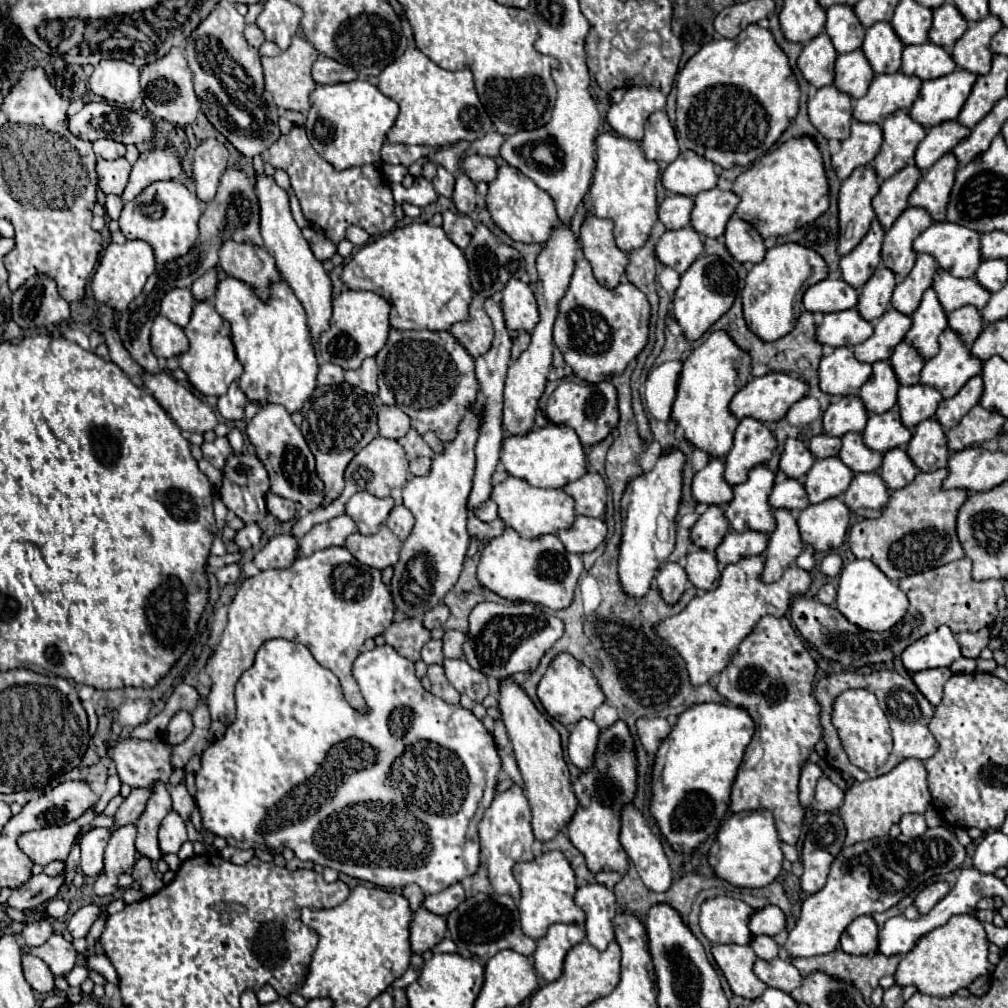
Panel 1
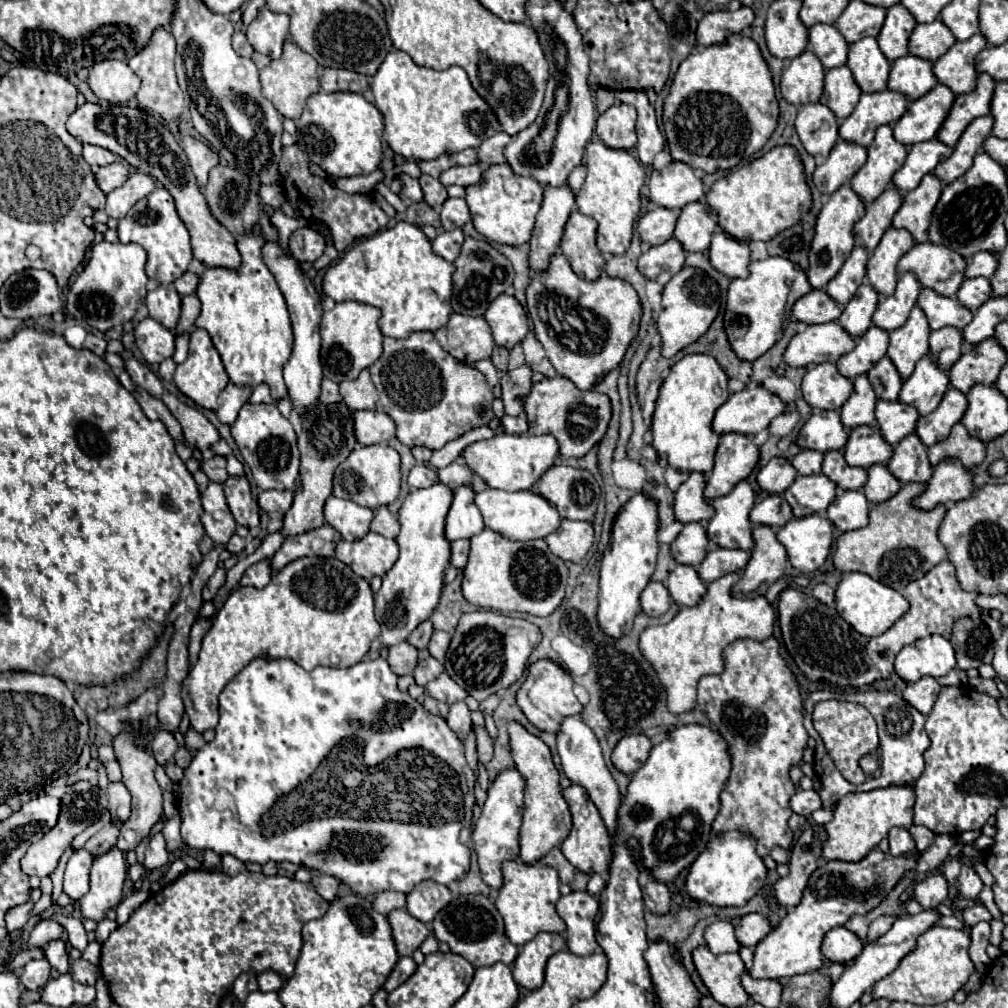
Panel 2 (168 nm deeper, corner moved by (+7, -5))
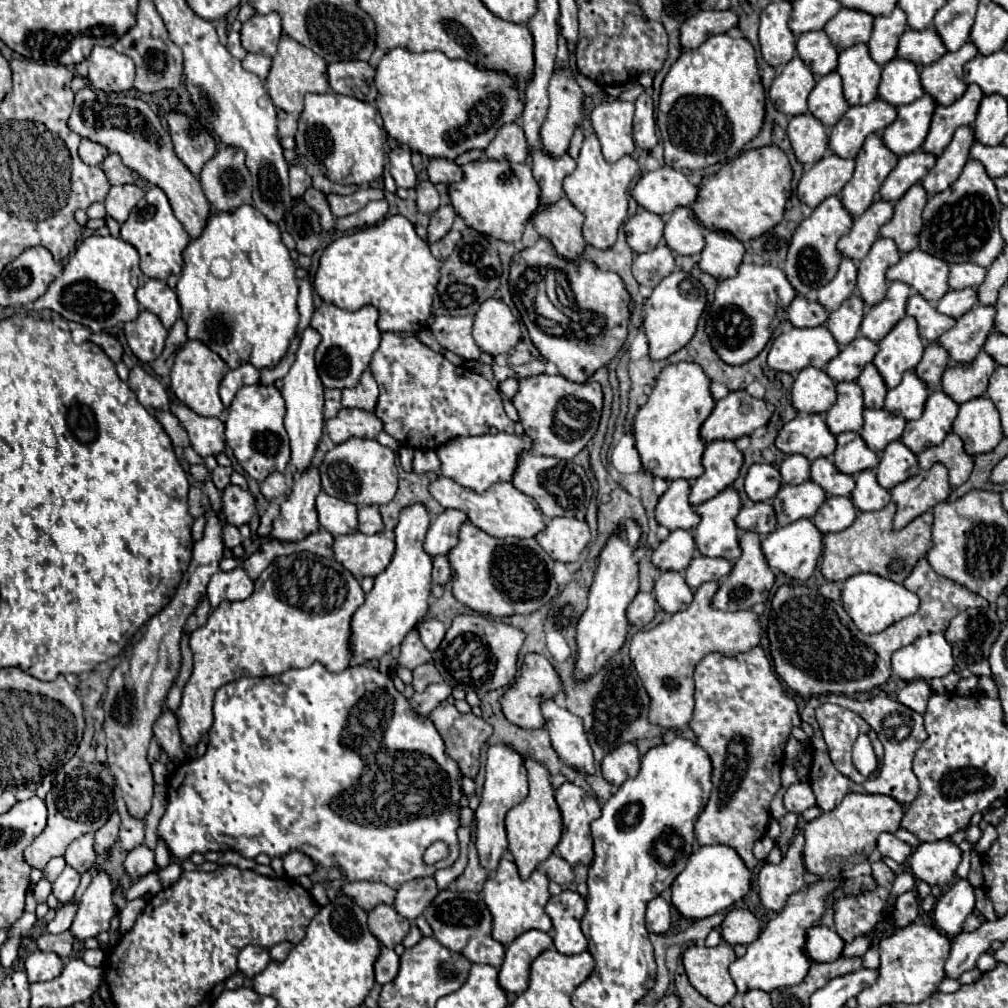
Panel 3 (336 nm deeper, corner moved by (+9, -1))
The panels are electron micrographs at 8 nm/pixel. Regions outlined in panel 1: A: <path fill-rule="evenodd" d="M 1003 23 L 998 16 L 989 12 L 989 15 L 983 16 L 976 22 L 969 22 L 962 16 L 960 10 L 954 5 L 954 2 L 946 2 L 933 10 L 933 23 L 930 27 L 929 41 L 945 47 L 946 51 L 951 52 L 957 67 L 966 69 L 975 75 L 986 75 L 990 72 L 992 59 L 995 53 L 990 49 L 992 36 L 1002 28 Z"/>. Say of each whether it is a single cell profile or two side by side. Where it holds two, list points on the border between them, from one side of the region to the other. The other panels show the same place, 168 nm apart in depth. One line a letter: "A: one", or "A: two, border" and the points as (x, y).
A: two, border (969, 22), (964, 32), (953, 44), (951, 51)

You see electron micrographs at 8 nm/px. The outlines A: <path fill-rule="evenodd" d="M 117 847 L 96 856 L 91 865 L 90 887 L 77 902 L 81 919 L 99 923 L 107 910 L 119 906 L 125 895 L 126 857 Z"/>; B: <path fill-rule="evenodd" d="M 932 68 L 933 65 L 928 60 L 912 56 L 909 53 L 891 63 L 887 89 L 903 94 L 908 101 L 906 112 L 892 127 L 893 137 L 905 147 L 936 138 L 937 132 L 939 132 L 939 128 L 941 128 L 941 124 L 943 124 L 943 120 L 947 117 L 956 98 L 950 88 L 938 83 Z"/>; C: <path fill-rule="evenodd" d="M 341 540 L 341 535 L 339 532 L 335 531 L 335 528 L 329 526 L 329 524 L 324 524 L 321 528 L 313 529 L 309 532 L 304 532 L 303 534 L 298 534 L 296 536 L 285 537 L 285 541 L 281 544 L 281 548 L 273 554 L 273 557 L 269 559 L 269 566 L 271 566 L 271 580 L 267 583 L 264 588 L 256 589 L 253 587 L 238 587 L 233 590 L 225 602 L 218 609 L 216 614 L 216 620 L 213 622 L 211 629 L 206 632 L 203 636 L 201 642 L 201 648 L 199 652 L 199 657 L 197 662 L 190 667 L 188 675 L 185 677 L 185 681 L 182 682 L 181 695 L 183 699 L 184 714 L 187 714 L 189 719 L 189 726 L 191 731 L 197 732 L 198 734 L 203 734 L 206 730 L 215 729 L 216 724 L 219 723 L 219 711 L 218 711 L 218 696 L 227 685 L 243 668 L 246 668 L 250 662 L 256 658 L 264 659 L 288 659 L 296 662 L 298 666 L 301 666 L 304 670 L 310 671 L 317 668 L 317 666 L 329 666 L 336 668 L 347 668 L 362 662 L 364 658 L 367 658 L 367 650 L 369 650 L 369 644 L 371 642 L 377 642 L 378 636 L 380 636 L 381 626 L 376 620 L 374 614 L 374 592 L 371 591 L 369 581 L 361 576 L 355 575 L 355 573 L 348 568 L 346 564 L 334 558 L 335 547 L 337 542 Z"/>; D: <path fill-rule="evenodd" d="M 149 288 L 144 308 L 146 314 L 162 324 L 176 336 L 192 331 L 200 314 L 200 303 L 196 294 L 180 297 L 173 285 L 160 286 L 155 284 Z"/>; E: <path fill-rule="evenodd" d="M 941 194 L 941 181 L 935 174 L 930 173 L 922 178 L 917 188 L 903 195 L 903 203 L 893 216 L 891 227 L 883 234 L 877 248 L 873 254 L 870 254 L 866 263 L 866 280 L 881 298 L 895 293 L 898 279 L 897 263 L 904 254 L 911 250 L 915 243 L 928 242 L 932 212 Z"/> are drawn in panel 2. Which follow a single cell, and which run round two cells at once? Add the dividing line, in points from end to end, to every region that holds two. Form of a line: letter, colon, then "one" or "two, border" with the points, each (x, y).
A: one
B: two, border (937, 82), (923, 95), (908, 102)
C: two, border (333, 557), (297, 557), (272, 574)
D: two, border (182, 297), (179, 317), (174, 331)
E: two, border (891, 227), (903, 228), (916, 242)

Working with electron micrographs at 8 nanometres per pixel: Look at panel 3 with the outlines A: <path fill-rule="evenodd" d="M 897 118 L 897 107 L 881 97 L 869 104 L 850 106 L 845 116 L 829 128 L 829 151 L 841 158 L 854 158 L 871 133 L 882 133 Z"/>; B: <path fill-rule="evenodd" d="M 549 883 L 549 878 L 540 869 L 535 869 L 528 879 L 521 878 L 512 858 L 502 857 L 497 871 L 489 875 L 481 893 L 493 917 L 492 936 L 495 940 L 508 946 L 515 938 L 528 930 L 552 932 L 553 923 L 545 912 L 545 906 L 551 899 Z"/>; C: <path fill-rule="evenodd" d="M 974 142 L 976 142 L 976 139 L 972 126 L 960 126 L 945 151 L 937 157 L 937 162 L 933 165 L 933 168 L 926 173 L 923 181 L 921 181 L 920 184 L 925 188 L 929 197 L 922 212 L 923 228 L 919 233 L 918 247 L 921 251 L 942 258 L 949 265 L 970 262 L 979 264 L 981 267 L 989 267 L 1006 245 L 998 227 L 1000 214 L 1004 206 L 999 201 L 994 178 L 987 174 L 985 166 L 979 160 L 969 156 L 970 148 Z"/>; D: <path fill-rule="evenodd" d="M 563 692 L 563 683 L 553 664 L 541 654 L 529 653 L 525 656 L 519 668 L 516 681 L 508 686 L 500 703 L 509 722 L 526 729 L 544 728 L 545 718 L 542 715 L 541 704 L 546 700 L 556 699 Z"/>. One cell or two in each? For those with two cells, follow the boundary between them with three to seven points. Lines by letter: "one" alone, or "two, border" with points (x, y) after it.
A: one
B: one
C: two, border (970, 158), (964, 164), (956, 180), (941, 191), (929, 196)
D: one

